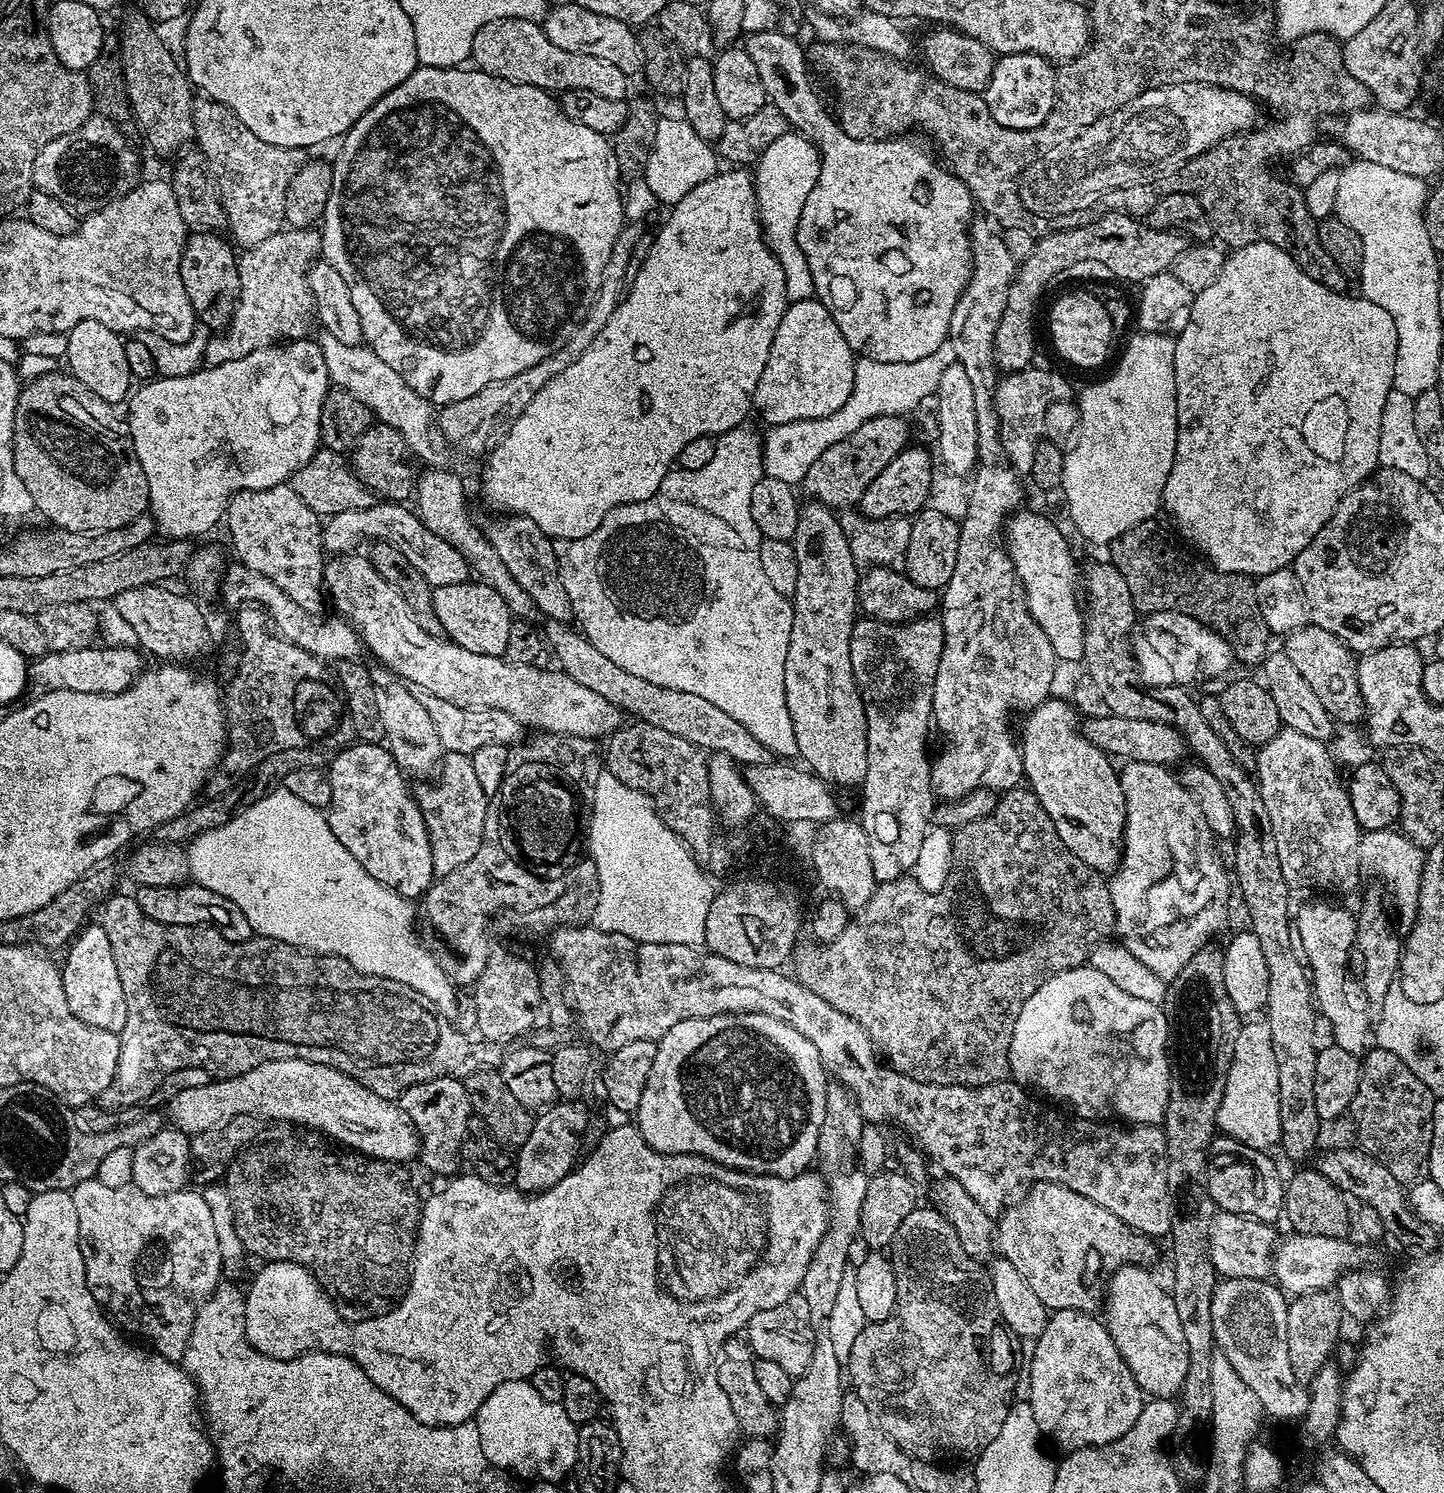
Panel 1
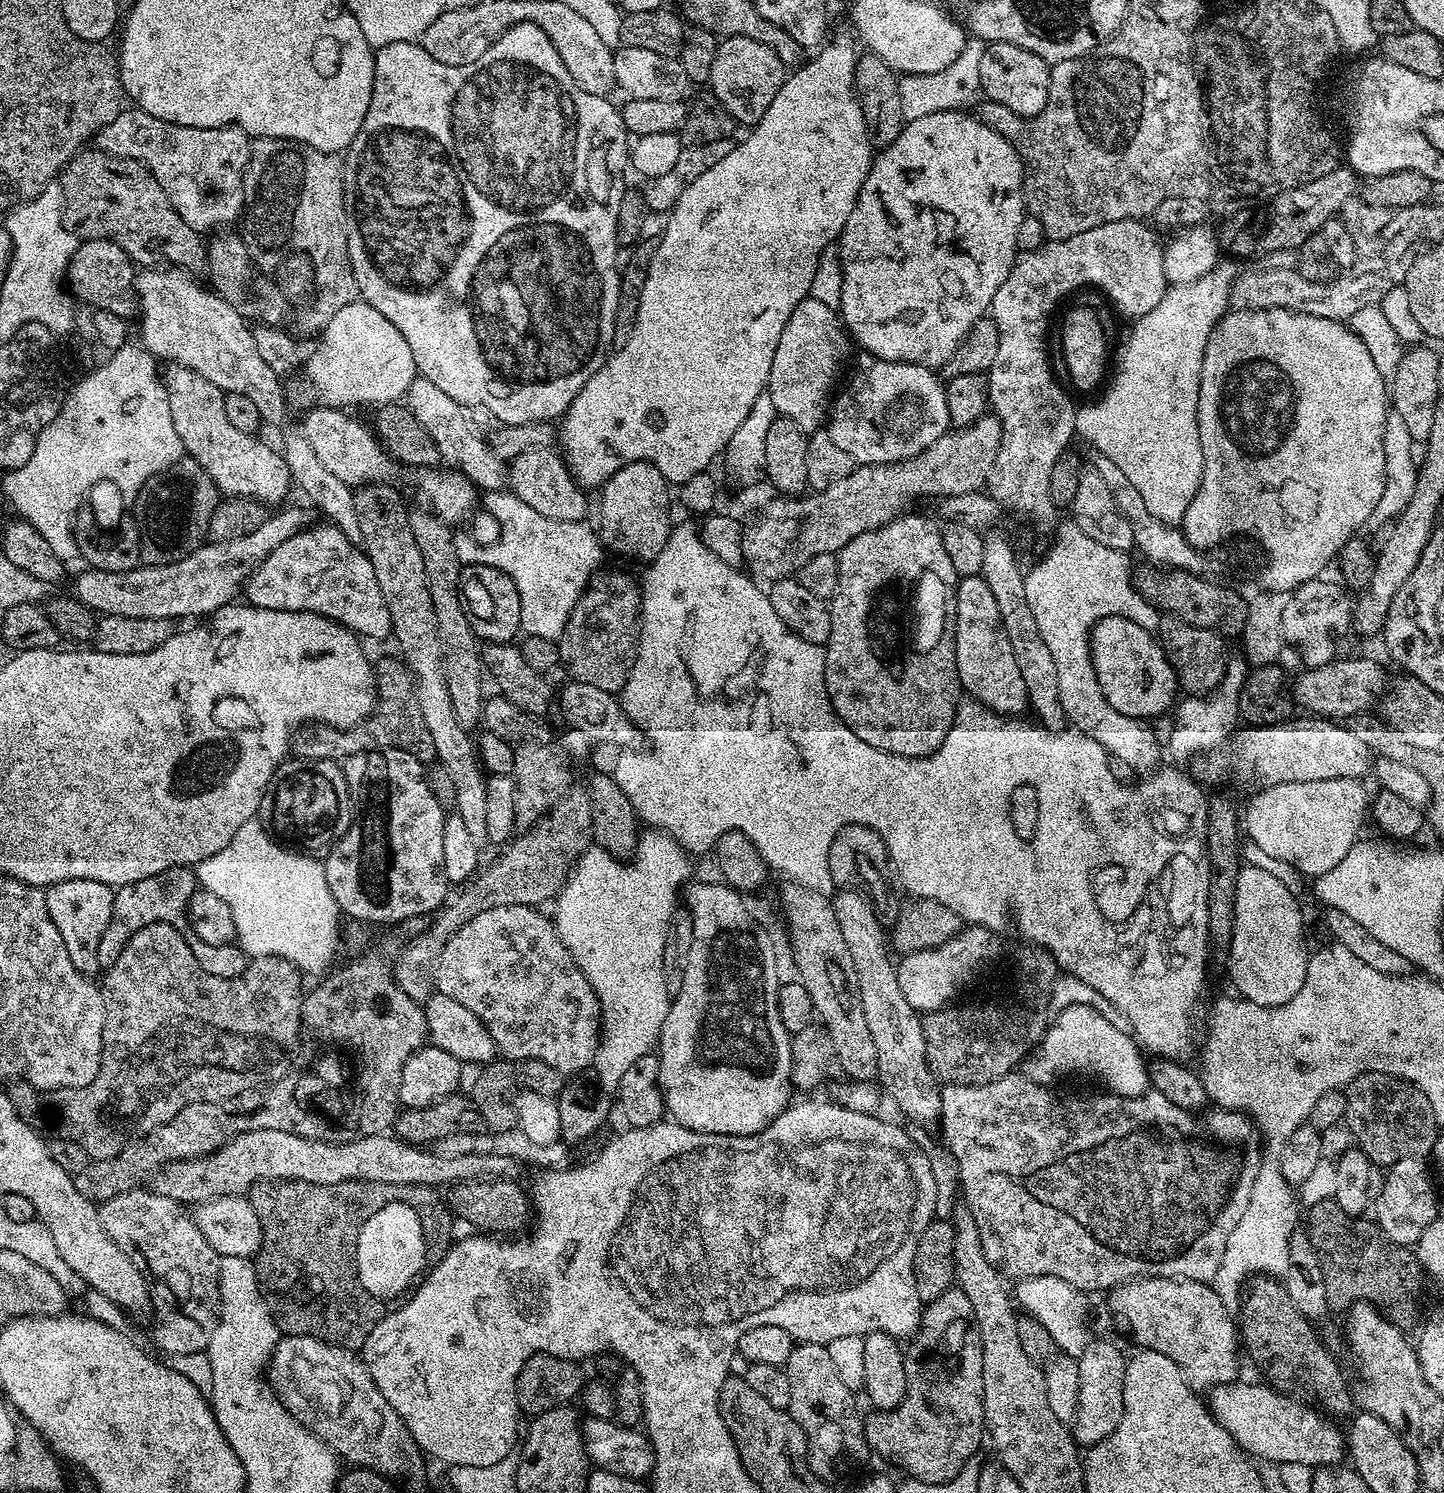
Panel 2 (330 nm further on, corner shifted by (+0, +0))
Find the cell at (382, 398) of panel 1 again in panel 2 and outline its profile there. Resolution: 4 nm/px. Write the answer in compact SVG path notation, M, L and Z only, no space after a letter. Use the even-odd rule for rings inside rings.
M551 447L528 449L522 454L518 454L510 461L508 468L507 487L512 495L522 498L530 510L538 510L546 518L554 518L558 522L574 522L575 520L584 520L588 512L588 500L585 489L577 484L575 476L568 471L568 465L564 463L561 453L553 450Z

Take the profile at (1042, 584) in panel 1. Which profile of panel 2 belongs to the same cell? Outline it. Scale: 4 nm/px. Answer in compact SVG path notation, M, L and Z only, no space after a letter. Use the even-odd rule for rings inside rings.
M1124 617L1102 618L1091 630L1091 654L1102 694L1114 710L1148 722L1151 716L1160 716L1173 707L1178 696L1174 670L1159 639L1138 623Z

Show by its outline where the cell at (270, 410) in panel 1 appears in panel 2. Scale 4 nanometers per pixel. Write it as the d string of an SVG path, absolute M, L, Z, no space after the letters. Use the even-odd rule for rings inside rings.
M359 298L338 311L330 324L319 334L318 341L320 345L313 352L311 349L306 356L308 384L312 387L312 396L316 399L313 401L317 405L352 410L355 404L372 404L371 406L391 404L407 397L408 387L417 379L414 354L410 354L410 345L406 343L406 338L402 338L398 326L394 326L390 318L378 314L374 306L364 303Z

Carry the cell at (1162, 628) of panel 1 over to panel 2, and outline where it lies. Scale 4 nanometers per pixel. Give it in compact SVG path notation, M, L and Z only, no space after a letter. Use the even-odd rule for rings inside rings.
M1337 658L1320 667L1304 670L1292 684L1293 701L1318 718L1347 720L1365 713L1377 703L1388 686L1383 668L1370 658Z

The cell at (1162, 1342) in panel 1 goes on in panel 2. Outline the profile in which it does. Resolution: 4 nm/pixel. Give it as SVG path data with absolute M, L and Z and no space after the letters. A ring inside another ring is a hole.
M1235 1380L1229 1384L1219 1384L1208 1394L1210 1413L1244 1452L1255 1459L1274 1462L1276 1466L1296 1462L1313 1468L1328 1468L1345 1461L1347 1439L1331 1419L1308 1404L1283 1395L1265 1383L1259 1383Z

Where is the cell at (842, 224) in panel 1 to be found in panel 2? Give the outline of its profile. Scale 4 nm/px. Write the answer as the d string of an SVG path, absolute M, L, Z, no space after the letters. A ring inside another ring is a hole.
M957 110L954 112L939 112L938 114L926 114L926 118L909 120L904 125L904 129L890 142L890 146L879 149L875 153L872 161L872 169L868 172L866 182L858 194L858 202L854 210L850 210L850 218L846 218L846 226L840 232L838 241L838 251L840 254L840 269L842 270L842 302L838 309L838 315L851 339L856 340L865 348L869 357L885 360L886 362L906 362L907 364L917 364L926 366L933 370L939 369L948 361L950 354L958 350L962 338L991 309L994 294L998 294L998 286L1006 282L1006 274L1014 266L1018 255L1016 243L1020 240L1020 227L1026 221L1026 209L1024 206L1023 182L1024 164L1020 160L1020 153L1010 142L986 125L976 114L967 116L967 111ZM904 244L924 244L920 252L912 252L908 256L908 264L900 260L900 264L892 264L888 268L888 260L896 260L900 256L900 248ZM952 256L968 256L968 260L952 260ZM952 268L968 268L968 272L952 272Z

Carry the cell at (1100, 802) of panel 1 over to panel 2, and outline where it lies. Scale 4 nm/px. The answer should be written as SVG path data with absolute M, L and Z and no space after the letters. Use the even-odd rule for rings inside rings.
M980 575L963 577L956 585L956 661L961 689L976 703L1013 718L1028 708L1022 673L1018 671L1018 662L1014 662L1014 650L1002 626L998 602L994 602L994 593Z

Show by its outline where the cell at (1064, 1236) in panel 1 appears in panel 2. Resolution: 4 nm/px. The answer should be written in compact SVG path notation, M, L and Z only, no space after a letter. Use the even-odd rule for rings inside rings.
M1141 1276L1118 1284L1107 1293L1108 1308L1128 1327L1132 1340L1141 1349L1166 1354L1182 1370L1186 1382L1197 1394L1207 1393L1219 1384L1229 1384L1237 1379L1236 1367L1240 1360L1236 1357L1238 1348L1238 1324L1233 1313L1218 1298L1211 1283L1203 1280L1175 1280L1161 1276Z

